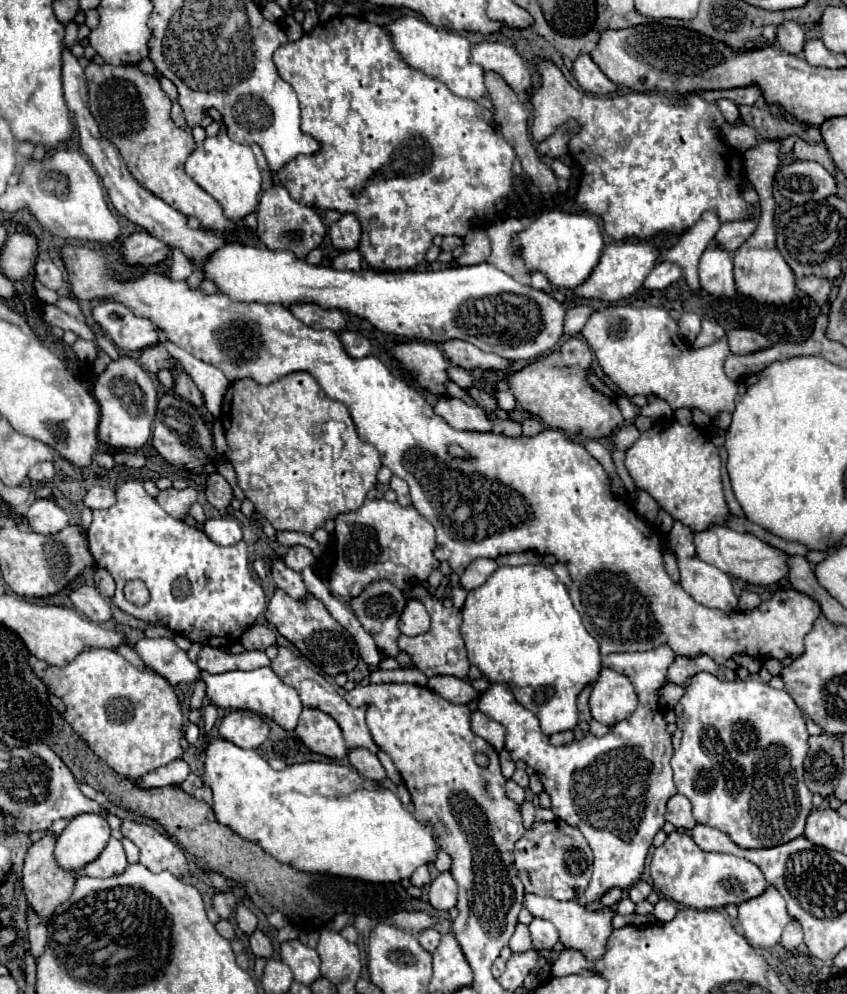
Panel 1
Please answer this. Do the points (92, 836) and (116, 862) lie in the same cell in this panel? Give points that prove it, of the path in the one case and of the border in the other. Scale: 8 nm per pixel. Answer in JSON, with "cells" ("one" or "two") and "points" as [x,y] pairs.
{"cells":"two","points":[[78,873],[86,864],[96,860],[111,837]]}

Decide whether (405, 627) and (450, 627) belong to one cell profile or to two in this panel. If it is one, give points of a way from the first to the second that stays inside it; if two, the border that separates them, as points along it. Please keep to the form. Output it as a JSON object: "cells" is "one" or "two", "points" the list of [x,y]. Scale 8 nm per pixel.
{"cells":"two","points":[[401,635],[412,637],[425,634],[430,629],[431,624],[427,607],[422,604],[422,601],[415,600],[415,598],[408,599]]}

